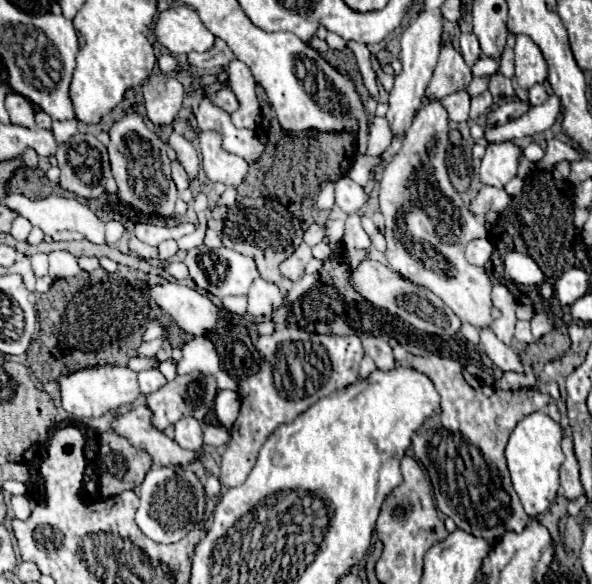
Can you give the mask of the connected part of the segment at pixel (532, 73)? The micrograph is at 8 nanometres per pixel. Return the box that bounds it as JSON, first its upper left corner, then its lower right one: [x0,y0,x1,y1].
[516,34,548,88]

